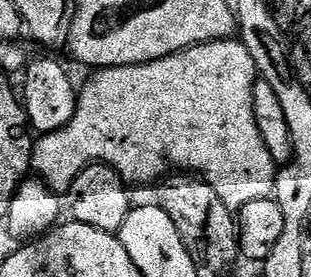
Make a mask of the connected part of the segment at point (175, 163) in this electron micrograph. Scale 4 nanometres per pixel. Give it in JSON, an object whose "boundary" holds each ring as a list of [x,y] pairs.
{"boundary":[[[241,40],[209,41],[181,49],[159,61],[99,69],[93,76],[94,81],[81,86],[78,110],[70,122],[56,131],[41,134],[34,143],[33,172],[55,193],[69,194],[72,183],[86,168],[101,163],[111,165],[131,186],[153,186],[171,170],[197,175],[209,181],[212,191],[224,199],[231,211],[273,194],[276,162],[268,147],[264,147],[254,114],[254,84],[260,80],[260,74]]]}

